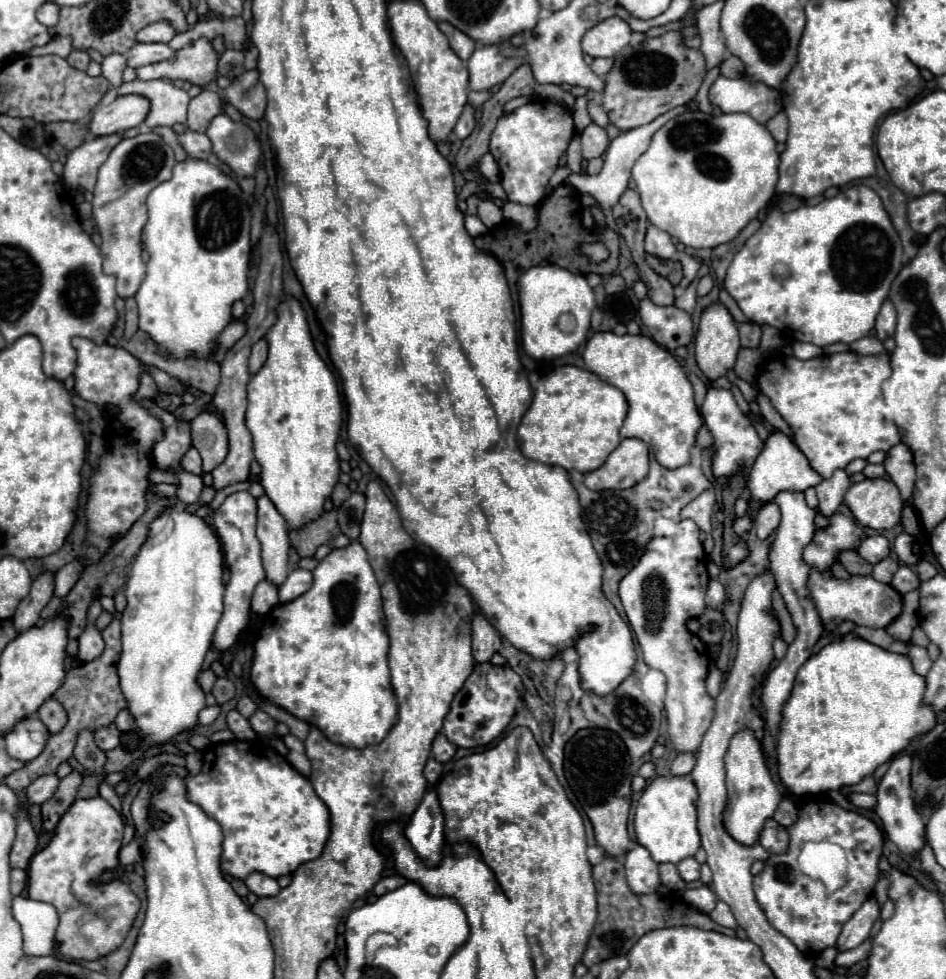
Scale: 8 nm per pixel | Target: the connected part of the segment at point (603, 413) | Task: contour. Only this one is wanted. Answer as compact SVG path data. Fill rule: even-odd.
M559 366L549 374L533 374L533 404L519 424L519 448L537 462L555 464L565 470L591 472L607 460L619 446L619 430L627 416L627 400L619 388L599 380L589 370L577 366Z

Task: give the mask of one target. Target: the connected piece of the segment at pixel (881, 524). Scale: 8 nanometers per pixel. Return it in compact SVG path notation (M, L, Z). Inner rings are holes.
M873 478L851 484L845 492L845 504L861 526L873 530L893 528L903 510L899 490L889 478Z

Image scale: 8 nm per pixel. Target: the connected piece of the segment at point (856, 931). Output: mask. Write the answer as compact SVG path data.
M869 898L843 926L839 940L837 940L837 950L853 950L859 944L863 944L869 938L873 922L879 918L879 906L875 898Z

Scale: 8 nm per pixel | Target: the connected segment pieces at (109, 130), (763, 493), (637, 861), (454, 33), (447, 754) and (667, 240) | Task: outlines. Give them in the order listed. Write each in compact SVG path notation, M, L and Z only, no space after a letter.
M119 96L109 106L97 106L87 118L87 130L93 136L105 136L139 126L149 110L149 102L141 96Z
M781 430L771 432L769 438L763 444L763 450L759 452L759 456L755 458L755 462L753 462L753 466L749 470L747 490L751 494L751 502L749 502L751 506L747 510L747 516L735 518L735 522L733 522L735 534L739 534L739 536L747 534L751 530L751 526L753 526L753 520L757 516L757 510L763 504L771 502L779 492L785 492L785 490L789 490L789 492L803 492L803 490L807 490L811 486L817 486L821 480L823 478L811 468L807 456L803 456L803 452L799 452L799 446L795 444L795 440L791 436L787 436Z
M635 844L633 850L625 854L625 874L627 884L635 894L651 894L659 886L659 872L655 860L641 844Z
M441 22L439 30L449 38L451 50L465 62L471 56L471 52L475 50L475 42L469 36L465 36L463 32L459 32L457 28L453 28L451 24L447 24L447 22Z
M437 734L437 738L433 740L433 758L437 760L437 762L449 762L453 756L455 756L455 750L457 750L457 746L455 744L451 744L443 734Z
M649 226L647 236L645 236L645 252L651 256L657 256L661 260L671 260L677 250L667 232L657 230L655 226Z

